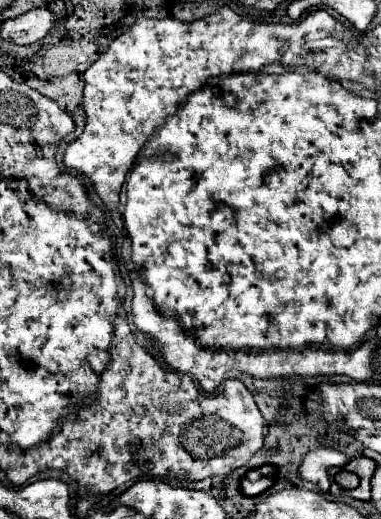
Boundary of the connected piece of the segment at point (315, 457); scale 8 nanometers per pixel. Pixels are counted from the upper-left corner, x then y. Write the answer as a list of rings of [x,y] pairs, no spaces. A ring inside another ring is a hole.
[[[319,448],[309,452],[301,466],[299,476],[301,480],[307,480],[311,484],[317,484],[321,492],[329,492],[331,480],[329,480],[329,468],[341,468],[347,464],[347,456],[333,448]]]

